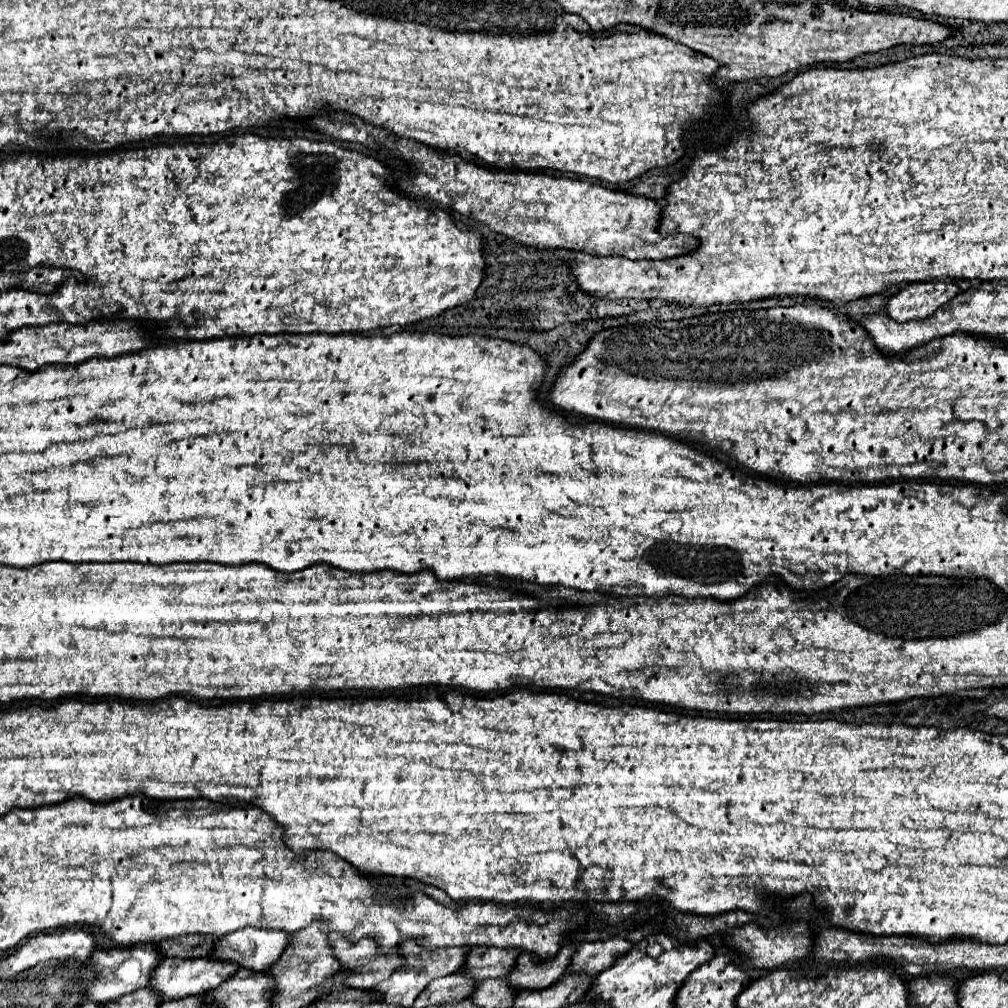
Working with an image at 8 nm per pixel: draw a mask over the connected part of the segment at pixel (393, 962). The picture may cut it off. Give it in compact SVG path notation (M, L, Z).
M329 933L327 939L333 945L335 957L343 963L341 971L349 971L349 977L343 981L347 987L371 989L375 983L387 979L395 967L401 965L397 955L397 947L391 949L387 955L377 955L377 943L371 939L361 941L347 941L339 933Z

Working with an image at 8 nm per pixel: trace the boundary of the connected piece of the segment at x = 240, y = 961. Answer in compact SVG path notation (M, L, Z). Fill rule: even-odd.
M245 927L215 941L211 959L233 961L241 969L261 971L275 963L287 947L289 933Z

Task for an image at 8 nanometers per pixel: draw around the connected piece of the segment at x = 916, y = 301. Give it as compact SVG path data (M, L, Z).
M943 281L909 283L899 289L887 301L887 313L891 319L903 323L911 319L927 319L935 307L945 305L959 293L957 285Z

